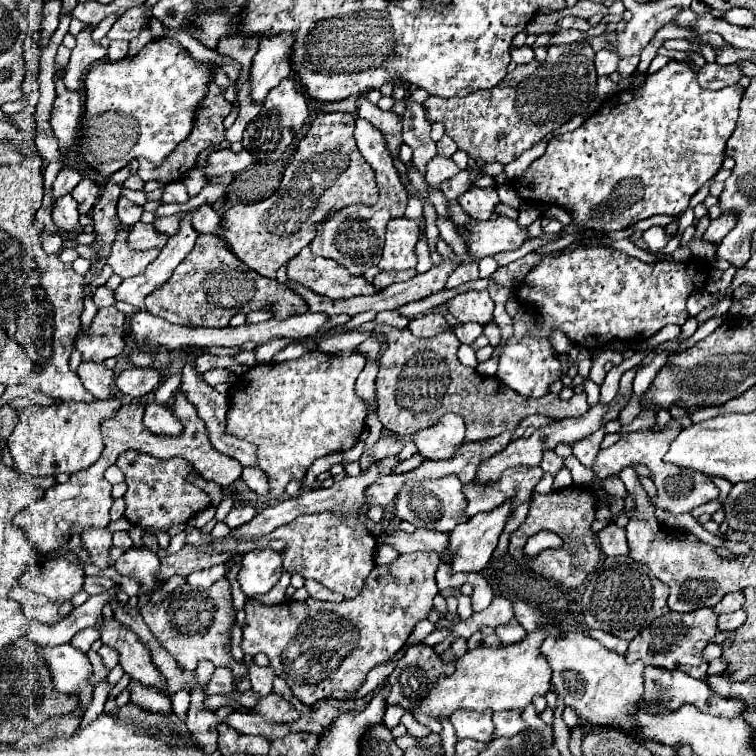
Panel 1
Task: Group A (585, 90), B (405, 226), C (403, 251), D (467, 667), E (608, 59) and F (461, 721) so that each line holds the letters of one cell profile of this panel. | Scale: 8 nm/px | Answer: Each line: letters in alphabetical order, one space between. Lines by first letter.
A
B C
D
E
F

